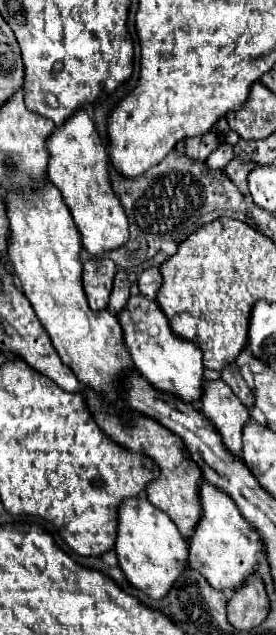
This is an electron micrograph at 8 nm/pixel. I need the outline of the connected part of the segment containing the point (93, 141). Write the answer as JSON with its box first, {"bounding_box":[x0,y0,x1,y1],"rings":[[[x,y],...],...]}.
{"bounding_box":[48,110,128,256],"rings":[[[84,110],[70,116],[64,126],[56,128],[48,138],[50,164],[48,178],[60,190],[64,204],[68,206],[74,224],[82,236],[84,250],[90,256],[102,256],[128,242],[128,218],[110,184],[110,158],[102,138],[98,136],[92,120]]]}

